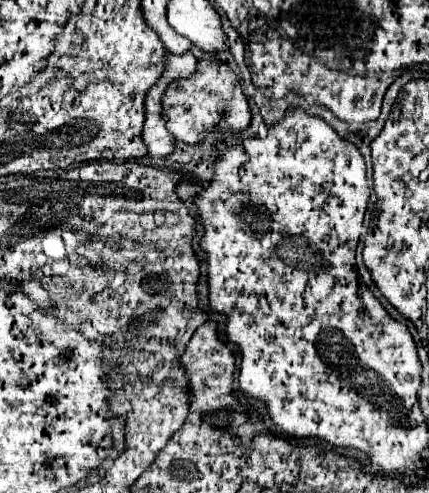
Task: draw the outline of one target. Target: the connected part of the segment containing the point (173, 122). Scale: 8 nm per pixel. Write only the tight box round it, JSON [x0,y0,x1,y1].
[162,60,250,144]

